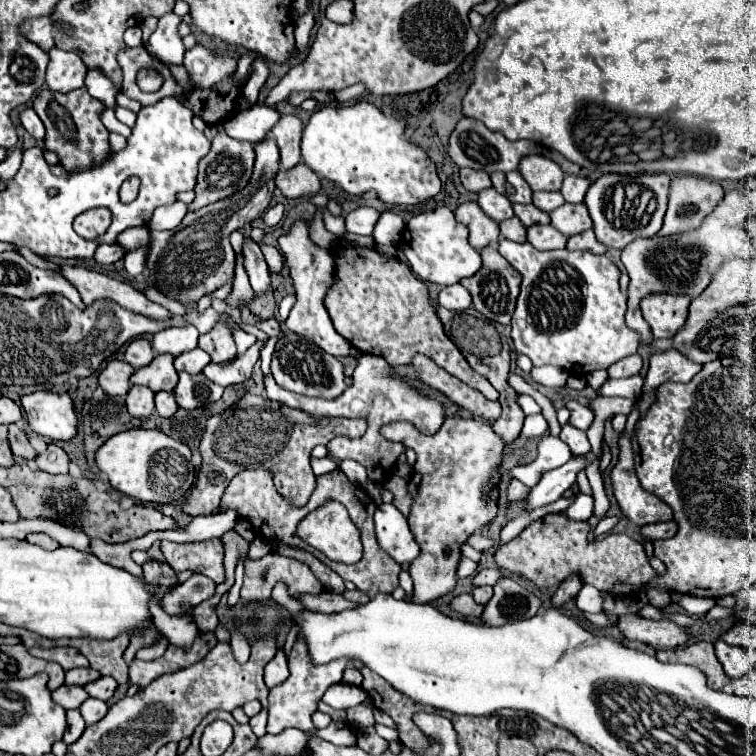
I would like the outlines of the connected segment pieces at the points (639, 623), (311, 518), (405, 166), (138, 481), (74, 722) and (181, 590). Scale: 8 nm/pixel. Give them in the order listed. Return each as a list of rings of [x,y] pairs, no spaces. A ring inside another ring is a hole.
[[[635,613],[619,617],[617,627],[625,639],[641,641],[655,649],[675,649],[677,645],[685,645],[689,639],[685,629],[671,621],[651,621]]]
[[[327,501],[319,509],[313,509],[305,519],[297,525],[297,535],[309,543],[311,547],[319,547],[319,551],[339,563],[357,563],[361,559],[361,543],[357,539],[357,527],[351,523],[348,511],[339,501]]]
[[[359,101],[359,103],[347,105],[347,107],[319,107],[303,129],[301,159],[319,177],[339,183],[347,193],[359,195],[359,193],[367,193],[373,189],[373,191],[377,191],[379,199],[383,199],[385,203],[415,205],[429,197],[435,197],[441,189],[441,181],[437,177],[435,163],[425,155],[423,149],[419,149],[411,141],[407,141],[405,123],[401,119],[383,115],[369,101]]]
[[[129,429],[109,437],[95,453],[95,463],[119,493],[143,503],[181,501],[195,481],[189,447],[157,429]]]
[[[75,709],[75,711],[67,711],[67,731],[65,731],[65,735],[63,735],[63,741],[65,741],[67,745],[73,743],[73,741],[77,741],[85,727],[87,727],[87,725],[85,725],[85,721],[83,721],[83,717],[79,715],[77,709]]]
[[[193,575],[183,585],[179,585],[173,593],[169,593],[163,601],[165,611],[175,615],[179,613],[179,605],[197,605],[205,599],[211,599],[215,595],[217,583],[207,579],[205,575]]]

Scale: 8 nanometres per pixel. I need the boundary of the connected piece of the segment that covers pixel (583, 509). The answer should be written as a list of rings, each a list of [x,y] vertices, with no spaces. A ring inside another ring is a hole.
[[[579,493],[577,499],[573,501],[573,505],[569,509],[565,509],[567,517],[573,519],[573,521],[585,521],[593,515],[593,507],[595,507],[595,499],[593,495],[585,495],[585,493]]]

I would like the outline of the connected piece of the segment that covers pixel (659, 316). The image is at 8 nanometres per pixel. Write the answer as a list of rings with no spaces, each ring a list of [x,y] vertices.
[[[671,293],[645,295],[641,301],[641,311],[645,321],[651,325],[653,337],[663,339],[673,337],[685,325],[689,303],[691,303],[689,295]]]

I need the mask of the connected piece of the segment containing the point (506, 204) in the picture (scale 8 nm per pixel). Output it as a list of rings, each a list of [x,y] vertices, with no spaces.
[[[493,187],[491,189],[483,189],[483,193],[479,193],[479,207],[493,219],[493,221],[503,221],[513,217],[513,209],[511,209],[511,201],[497,193]]]

